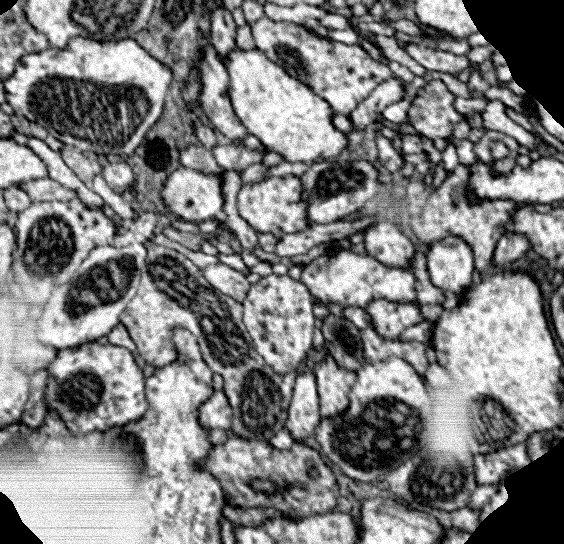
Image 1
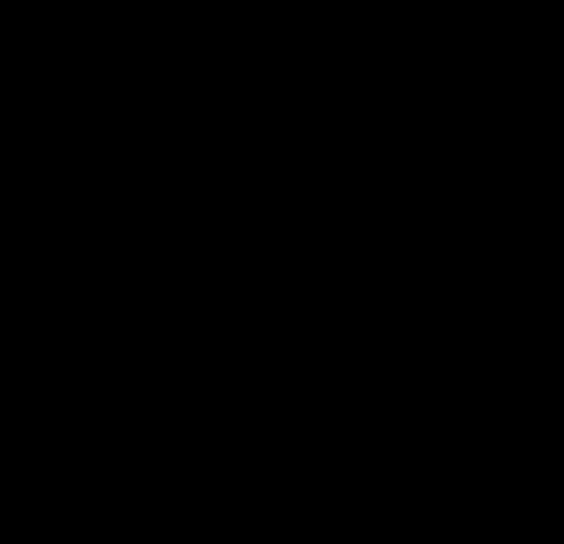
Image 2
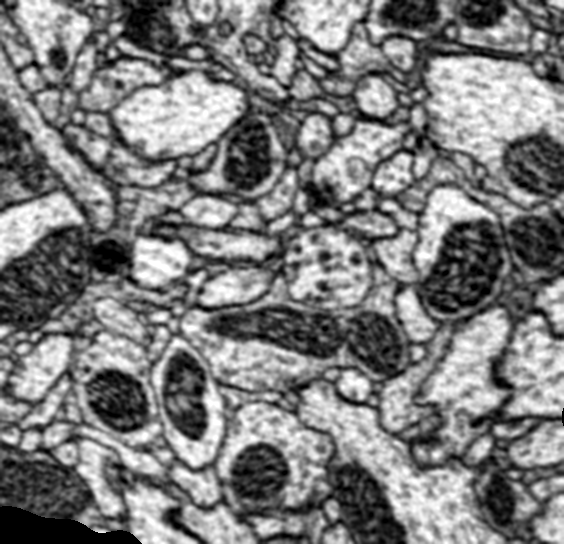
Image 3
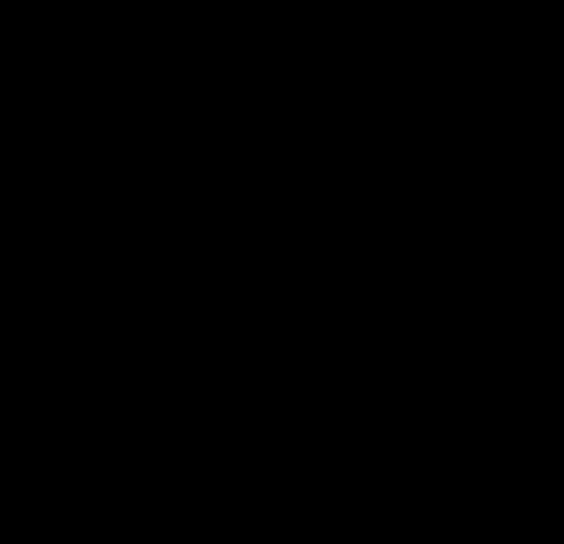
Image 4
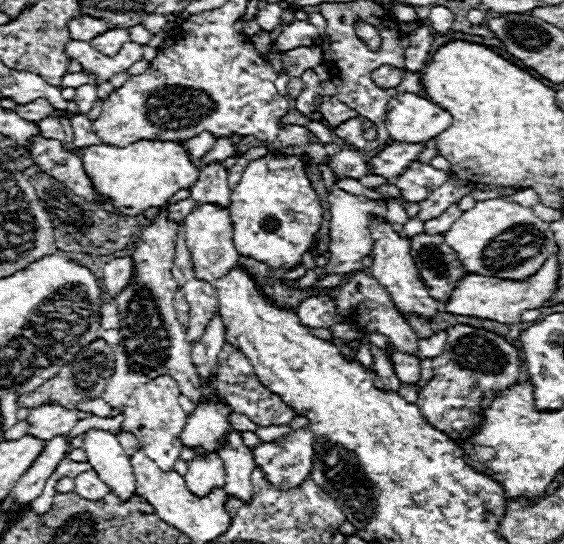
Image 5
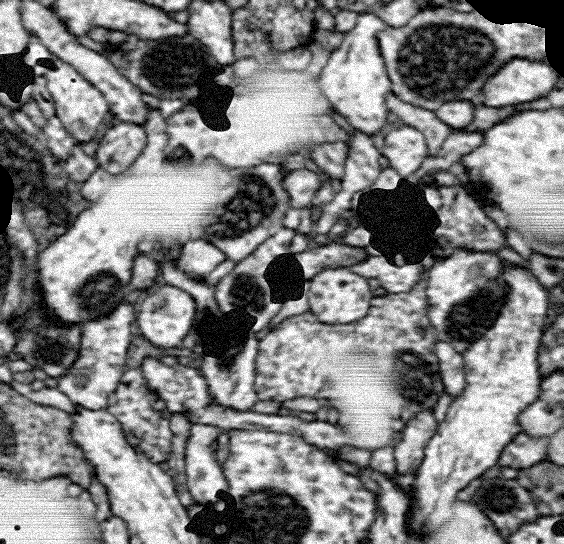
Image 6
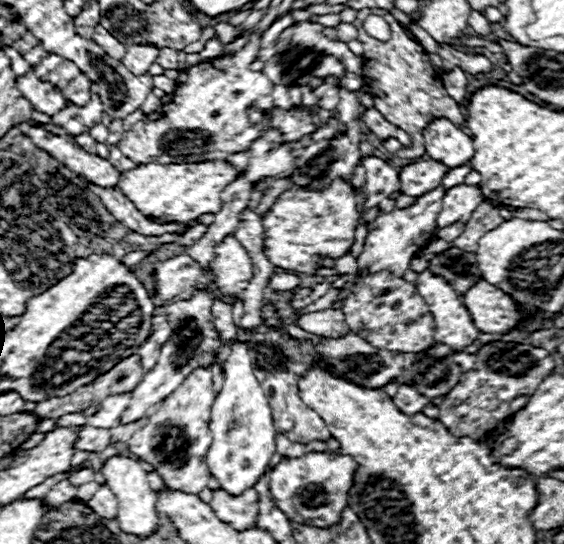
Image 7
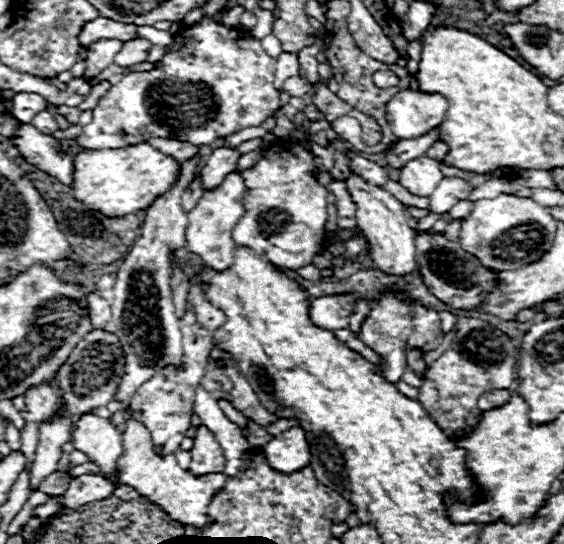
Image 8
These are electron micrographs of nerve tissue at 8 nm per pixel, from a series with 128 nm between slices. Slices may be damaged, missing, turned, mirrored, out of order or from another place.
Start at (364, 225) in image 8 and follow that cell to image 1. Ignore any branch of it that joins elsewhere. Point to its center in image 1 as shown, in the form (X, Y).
(305, 405)

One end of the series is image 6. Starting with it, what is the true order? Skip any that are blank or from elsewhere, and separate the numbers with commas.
6, 3, 1, 7, 5, 8

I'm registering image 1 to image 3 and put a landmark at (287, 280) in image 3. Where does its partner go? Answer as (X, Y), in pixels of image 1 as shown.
(244, 293)

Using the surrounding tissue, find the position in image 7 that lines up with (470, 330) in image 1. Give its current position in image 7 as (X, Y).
(506, 169)

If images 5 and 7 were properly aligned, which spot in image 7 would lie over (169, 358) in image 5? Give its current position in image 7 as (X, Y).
(208, 355)

